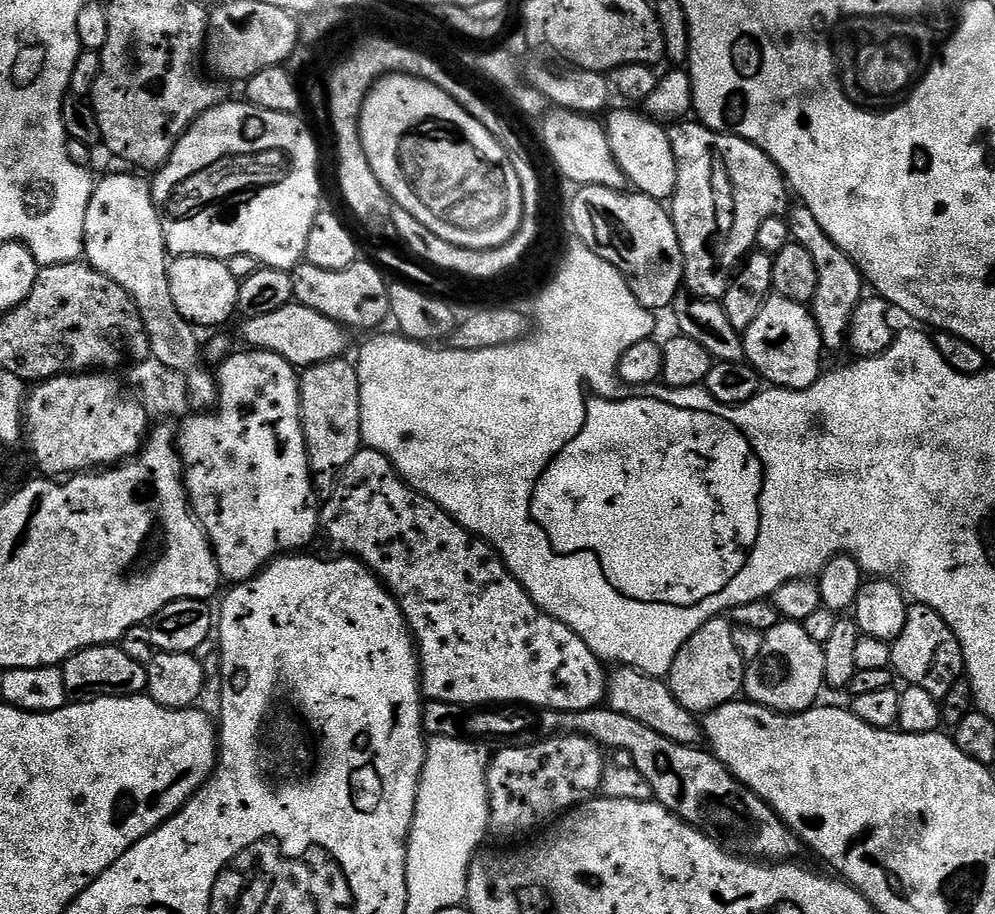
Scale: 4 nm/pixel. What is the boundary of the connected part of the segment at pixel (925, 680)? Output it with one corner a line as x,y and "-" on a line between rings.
913,603
909,607
906,626
902,626
902,634
898,634
891,645
891,671
899,679
901,676
905,685
926,690
931,696
943,698
965,675
962,646
954,630
950,630
944,619
925,604

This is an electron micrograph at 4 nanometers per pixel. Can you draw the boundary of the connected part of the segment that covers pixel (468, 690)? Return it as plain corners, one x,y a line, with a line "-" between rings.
367,446
361,447
359,452
350,458
347,466
340,471
334,487
331,489
328,501
322,504
322,528
328,531
328,536
336,544
341,544
347,555
361,560
371,572
384,584
385,588
396,597
398,606
404,611
404,621
408,624
420,661
420,686
423,695
428,700
438,702
454,702
465,706
487,704
499,706
511,704
513,706
531,706
532,708
553,708
555,712
581,712
591,708
599,708
606,700
606,671
599,656
574,634
560,620
546,614
530,598
530,594
510,574
510,570
496,553
495,548
487,540
468,532
461,524
456,523
451,516
447,516
433,500
428,500
420,492
415,492
409,484
400,478
396,467
381,454

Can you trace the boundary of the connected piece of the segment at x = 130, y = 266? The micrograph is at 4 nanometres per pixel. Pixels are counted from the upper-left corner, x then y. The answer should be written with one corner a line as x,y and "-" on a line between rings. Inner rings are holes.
116,172
93,187
90,206
86,210
84,256
87,263
106,274
106,278
118,282
118,286
130,294
148,335
150,356
170,370
187,376
187,403
193,404
196,410
211,409
218,399
216,378
211,371
208,373
200,368
202,340
200,344
197,329
178,314
178,306
174,306
174,298
170,298
170,253
162,238
160,215
145,181
143,184
136,176

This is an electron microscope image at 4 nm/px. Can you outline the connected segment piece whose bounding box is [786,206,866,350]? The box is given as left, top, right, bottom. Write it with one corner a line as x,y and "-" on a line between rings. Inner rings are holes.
796,206
787,213
788,228
792,231
792,240
800,244
814,258
814,270
817,271
816,293
810,301
810,311
816,317
820,336
824,339
825,349
845,347
846,337
855,308
859,306
863,288
866,288
859,268
833,240
818,226
818,218
810,214
803,206
-
862,291
862,292
860,292

